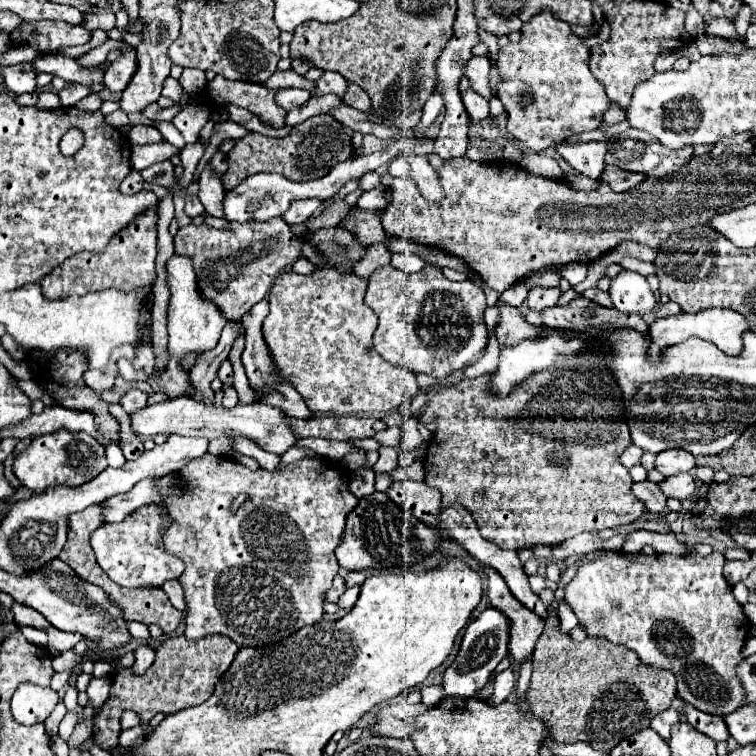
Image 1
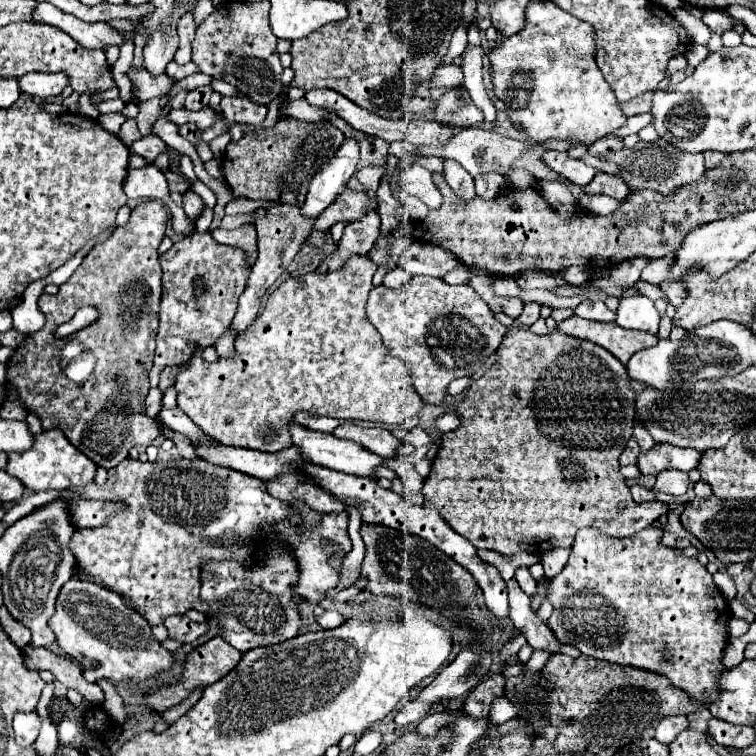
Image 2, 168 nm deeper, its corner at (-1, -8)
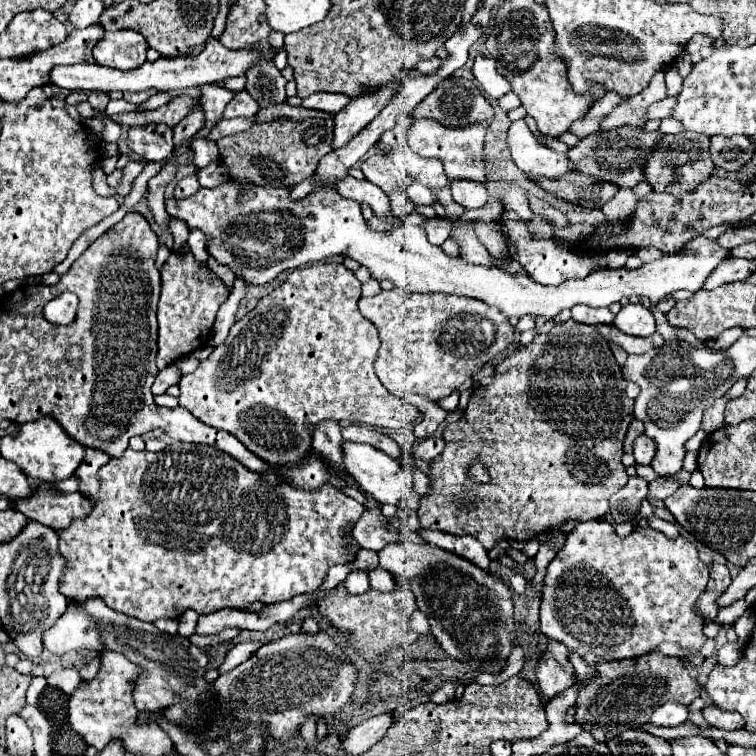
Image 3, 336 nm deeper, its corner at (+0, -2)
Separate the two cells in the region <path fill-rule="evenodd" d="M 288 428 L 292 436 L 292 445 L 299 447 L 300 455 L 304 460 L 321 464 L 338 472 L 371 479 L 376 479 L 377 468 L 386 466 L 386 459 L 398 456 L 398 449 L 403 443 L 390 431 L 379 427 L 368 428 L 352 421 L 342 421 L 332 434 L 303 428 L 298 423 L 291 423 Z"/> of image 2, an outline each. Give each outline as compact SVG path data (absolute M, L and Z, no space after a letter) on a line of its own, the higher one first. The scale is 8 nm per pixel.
M342 421L333 434L337 438L351 440L385 459L398 456L398 449L403 443L390 431L379 427L368 428L352 421Z
M298 423L288 425L292 436L292 445L299 447L300 455L304 460L314 464L321 464L331 470L346 472L353 476L376 479L377 468L386 466L386 459L367 450L367 448L356 444L351 440L337 438L334 434L324 434L307 428L303 428Z

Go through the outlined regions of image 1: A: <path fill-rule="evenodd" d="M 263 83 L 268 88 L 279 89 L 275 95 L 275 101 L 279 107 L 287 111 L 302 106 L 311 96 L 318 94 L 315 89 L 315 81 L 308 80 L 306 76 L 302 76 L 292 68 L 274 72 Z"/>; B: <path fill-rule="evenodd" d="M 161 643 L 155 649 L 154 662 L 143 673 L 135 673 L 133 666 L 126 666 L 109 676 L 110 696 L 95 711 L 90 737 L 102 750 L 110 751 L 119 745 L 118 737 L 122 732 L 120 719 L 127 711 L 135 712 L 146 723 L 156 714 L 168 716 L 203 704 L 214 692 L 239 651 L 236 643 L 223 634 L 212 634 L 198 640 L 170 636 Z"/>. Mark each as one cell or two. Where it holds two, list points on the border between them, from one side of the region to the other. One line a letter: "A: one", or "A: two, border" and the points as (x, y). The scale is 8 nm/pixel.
A: two, border (279, 89), (293, 86), (300, 87), (308, 90), (311, 95)
B: one

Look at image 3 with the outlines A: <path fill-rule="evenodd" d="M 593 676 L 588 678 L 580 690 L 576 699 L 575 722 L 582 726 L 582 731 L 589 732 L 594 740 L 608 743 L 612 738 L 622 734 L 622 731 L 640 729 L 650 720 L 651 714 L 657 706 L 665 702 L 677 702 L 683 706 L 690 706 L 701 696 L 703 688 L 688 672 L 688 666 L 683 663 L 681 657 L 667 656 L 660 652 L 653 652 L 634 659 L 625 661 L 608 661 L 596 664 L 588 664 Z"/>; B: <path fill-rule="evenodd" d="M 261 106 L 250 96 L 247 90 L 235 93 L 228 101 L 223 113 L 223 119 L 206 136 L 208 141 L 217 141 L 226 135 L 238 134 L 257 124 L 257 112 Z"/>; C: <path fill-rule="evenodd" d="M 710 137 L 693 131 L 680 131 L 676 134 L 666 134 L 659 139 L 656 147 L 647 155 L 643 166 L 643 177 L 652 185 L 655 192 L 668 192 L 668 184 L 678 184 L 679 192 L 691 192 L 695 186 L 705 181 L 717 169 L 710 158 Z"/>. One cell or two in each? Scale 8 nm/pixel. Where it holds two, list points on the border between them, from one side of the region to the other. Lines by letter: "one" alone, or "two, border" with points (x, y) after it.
A: one
B: two, border (256, 115), (239, 116), (223, 119)
C: one

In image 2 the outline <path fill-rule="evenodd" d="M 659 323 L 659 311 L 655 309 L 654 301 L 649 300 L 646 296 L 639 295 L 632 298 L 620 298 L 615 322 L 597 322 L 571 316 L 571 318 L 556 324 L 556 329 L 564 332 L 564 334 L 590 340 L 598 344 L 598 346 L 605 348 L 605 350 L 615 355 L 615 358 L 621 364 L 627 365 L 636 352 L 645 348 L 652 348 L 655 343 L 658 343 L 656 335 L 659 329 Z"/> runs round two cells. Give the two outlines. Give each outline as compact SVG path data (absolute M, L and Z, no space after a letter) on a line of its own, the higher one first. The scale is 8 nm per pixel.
M646 296L620 298L615 322L621 328L657 335L660 317L654 301Z
M571 316L556 324L564 334L590 340L615 355L621 364L627 365L639 350L652 348L658 343L654 334L621 328L616 322L597 322Z

